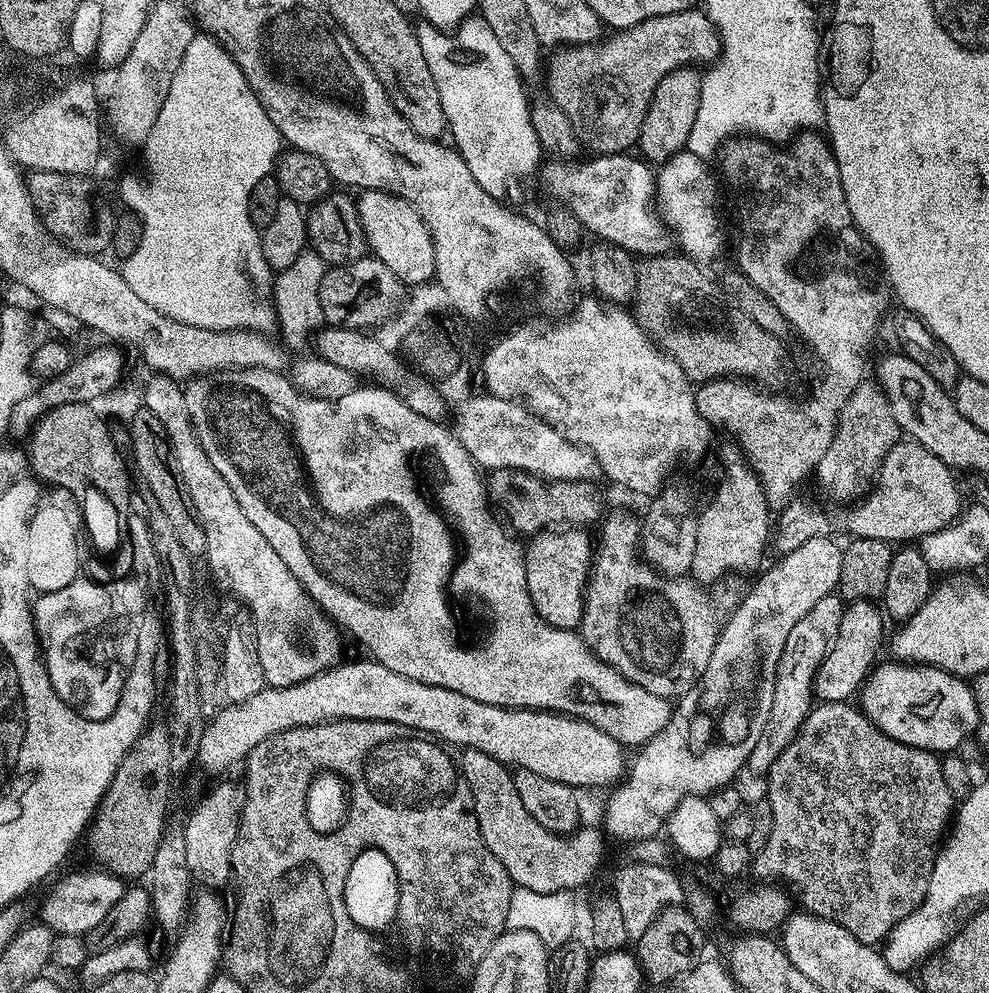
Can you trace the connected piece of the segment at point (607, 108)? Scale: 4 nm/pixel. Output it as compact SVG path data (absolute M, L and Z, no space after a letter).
M688 8L678 14L662 14L658 18L650 18L646 22L642 22L638 26L622 28L608 35L612 36L607 37L607 35L605 35L603 38L593 43L573 43L571 46L557 47L555 51L553 51L556 53L554 53L549 60L547 57L546 60L546 70L548 66L548 92L552 95L552 99L550 99L551 103L555 105L555 107L560 108L562 114L572 123L579 143L583 145L587 151L589 148L589 153L599 154L601 156L614 156L627 153L629 149L631 149L628 147L630 147L631 144L633 147L633 145L639 141L642 122L646 118L646 110L650 106L654 90L658 86L658 82L662 82L662 78L666 78L666 74L670 74L676 68L683 68L685 66L711 65L720 54L720 35L716 33L716 27L713 26L712 19L708 16L707 11L697 10L696 8Z

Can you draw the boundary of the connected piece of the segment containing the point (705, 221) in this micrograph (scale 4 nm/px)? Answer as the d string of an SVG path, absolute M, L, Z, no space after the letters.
M685 150L659 165L654 176L654 200L658 205L659 218L674 237L675 243L676 240L680 243L679 251L697 262L714 259L724 248L724 228L720 225L720 212L716 209L716 180L708 173L706 165L699 156Z

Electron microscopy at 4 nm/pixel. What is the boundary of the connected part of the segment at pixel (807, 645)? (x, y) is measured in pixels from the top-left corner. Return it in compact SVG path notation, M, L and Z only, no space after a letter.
M833 594L822 598L822 602L815 604L810 614L805 614L803 618L798 618L798 622L794 622L794 630L790 630L786 646L782 650L782 658L778 662L768 720L760 737L754 742L754 748L750 750L747 771L768 773L772 769L772 764L782 754L782 750L786 750L788 743L798 735L804 725L804 719L814 707L816 671L824 661L824 655L828 653L842 622L845 607L845 601L841 600L839 595Z

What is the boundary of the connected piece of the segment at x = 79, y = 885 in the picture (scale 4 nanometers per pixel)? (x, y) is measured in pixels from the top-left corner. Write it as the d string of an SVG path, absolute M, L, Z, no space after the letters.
M106 870L95 871L72 872L49 890L40 908L39 919L56 936L84 936L94 930L94 926L98 926L98 922L102 922L102 918L106 918L106 914L110 914L116 904L123 901L125 881Z

